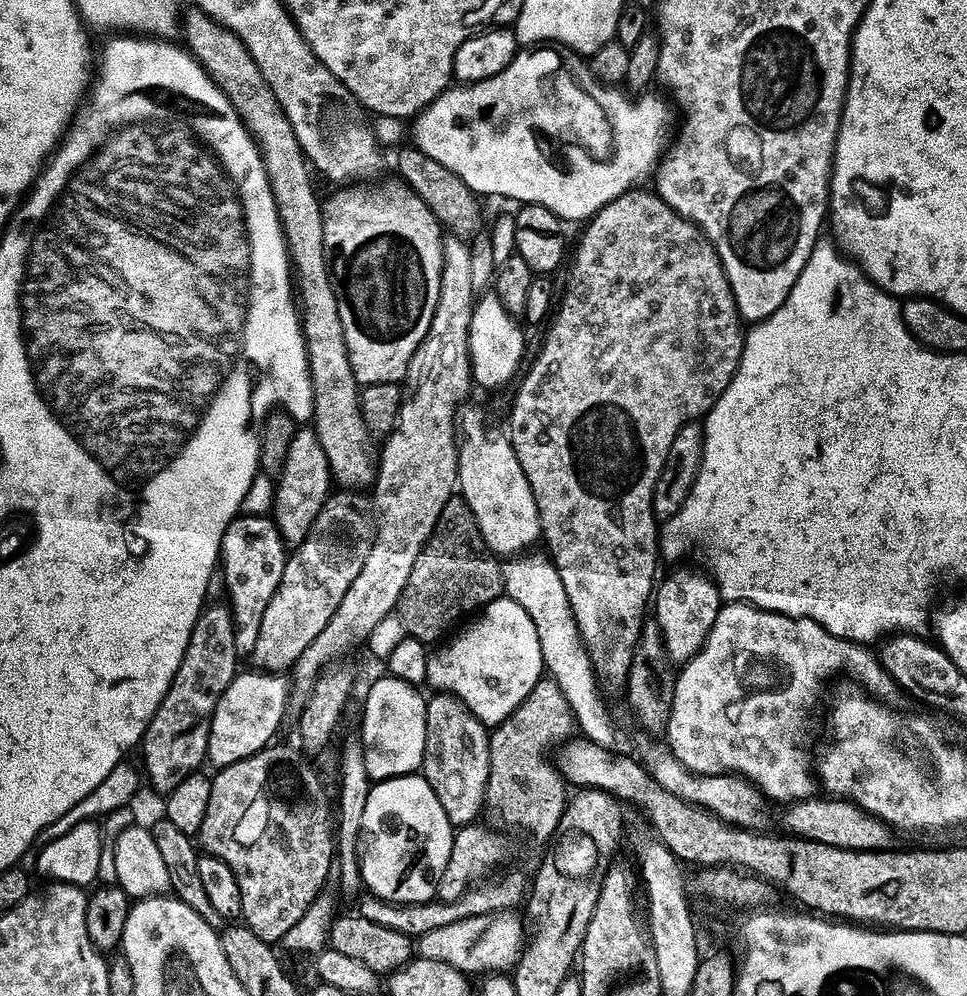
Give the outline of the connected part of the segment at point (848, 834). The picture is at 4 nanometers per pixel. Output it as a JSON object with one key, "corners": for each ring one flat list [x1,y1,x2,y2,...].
{"corners":[[801,800,789,805,785,812,787,813,784,822,789,828,789,833,831,848,849,849,851,852,878,852,887,851,893,845,891,842,894,834,891,827,848,800]]}

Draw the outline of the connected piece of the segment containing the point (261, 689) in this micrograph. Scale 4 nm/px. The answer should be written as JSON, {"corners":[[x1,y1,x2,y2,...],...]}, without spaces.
{"corners":[[251,671,237,675,218,702,218,709,211,720,208,761,213,769,229,768,269,747,275,741,273,738,281,728,286,712,289,713,292,691,289,679,282,674]]}

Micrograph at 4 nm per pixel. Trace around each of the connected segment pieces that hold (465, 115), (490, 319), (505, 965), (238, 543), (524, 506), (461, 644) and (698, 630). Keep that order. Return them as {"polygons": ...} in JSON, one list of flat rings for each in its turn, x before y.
{"polygons":[[[536,46,516,55,514,62,509,68,502,70,502,74,481,84,453,86,439,96,425,112,421,112,419,116,415,117,416,140,414,140,414,144,422,154,434,158,434,162,442,162,442,166,446,166,446,170,458,174,458,178,462,178,462,182,466,182,466,186,470,186,470,190,481,198,505,196,508,200,517,200,517,205,520,206,537,204,550,210,559,220,563,220,569,225,580,223,583,225,585,222,591,222,606,206,610,206,626,193,643,189,647,185,644,183,647,180,649,183,655,177,660,167,660,161,666,152,664,139,668,136,668,108,658,97,652,95,645,94,639,98,630,99,627,91,616,86,605,86,598,81,591,70,589,61,579,52,574,52,566,47]],[[499,297,486,298,475,305,468,331,468,347,472,364,473,383,480,389,498,390,508,385,517,374,526,354,526,338]],[[517,911,496,912,492,916,482,916,466,920,456,920,446,927,422,936,418,942,421,959,442,962,454,966,468,976,474,974,506,974,513,971,527,945,528,933]],[[267,515,237,516,222,538,222,576,224,572,224,584,228,587,227,599,232,607,236,627,236,645,242,658,251,657,254,646,258,646,258,634,262,634,262,618,266,618,266,606,270,598,274,598,282,582,282,574,288,565,289,555,289,545,284,543,275,519]],[[467,407,460,416,460,443,458,452,458,480,461,497,467,502,475,517,478,518,479,528,483,538,493,555,500,558,510,558,529,551,536,542,543,537,541,516,537,500,530,489,529,479,526,478,522,464,518,462,517,452,514,451,511,441,494,432,486,420,485,414,476,409]],[[507,598,498,599,488,605,468,626,469,628,457,640,449,639,429,655,427,683,436,687,437,693,448,693,449,696,459,699,481,723,499,726,516,713,518,706,522,706,522,702,530,698,534,686,538,686,538,682,545,679,542,642,538,642,538,630,534,630,530,614,526,614,526,610,518,606,518,602]],[[684,568,665,580,663,577,654,593,654,620,664,634,664,649,669,661,676,666,691,662,706,646,722,607,720,587,711,575,701,572]]]}

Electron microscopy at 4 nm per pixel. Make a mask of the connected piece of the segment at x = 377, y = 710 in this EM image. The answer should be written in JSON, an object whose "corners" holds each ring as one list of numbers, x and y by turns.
{"corners":[[382,676,370,690,360,735,366,748,366,768,371,781,415,775,423,769,426,748,427,699,417,687]]}

